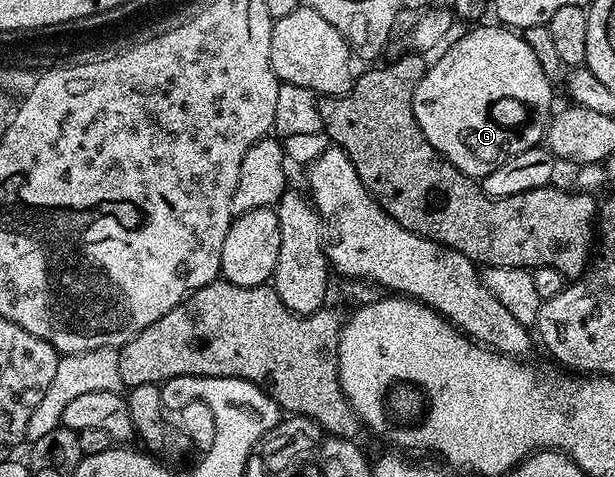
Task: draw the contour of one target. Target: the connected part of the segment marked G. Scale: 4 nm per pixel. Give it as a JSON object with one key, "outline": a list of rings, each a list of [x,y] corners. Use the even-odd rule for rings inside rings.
{"outline":[[[483,25],[472,26],[475,27],[472,31],[465,32],[436,63],[432,62],[428,66],[427,72],[421,77],[421,81],[413,93],[413,101],[411,102],[413,113],[417,117],[417,125],[421,125],[421,133],[425,133],[429,145],[433,145],[433,149],[440,151],[458,171],[471,176],[476,181],[482,180],[483,176],[491,172],[497,165],[509,161],[509,157],[517,157],[517,153],[521,153],[525,149],[540,146],[545,139],[545,124],[553,111],[553,106],[551,107],[551,79],[547,76],[547,71],[543,68],[538,53],[519,36],[522,34],[518,30],[502,25],[494,25],[495,27],[479,26]]]}

